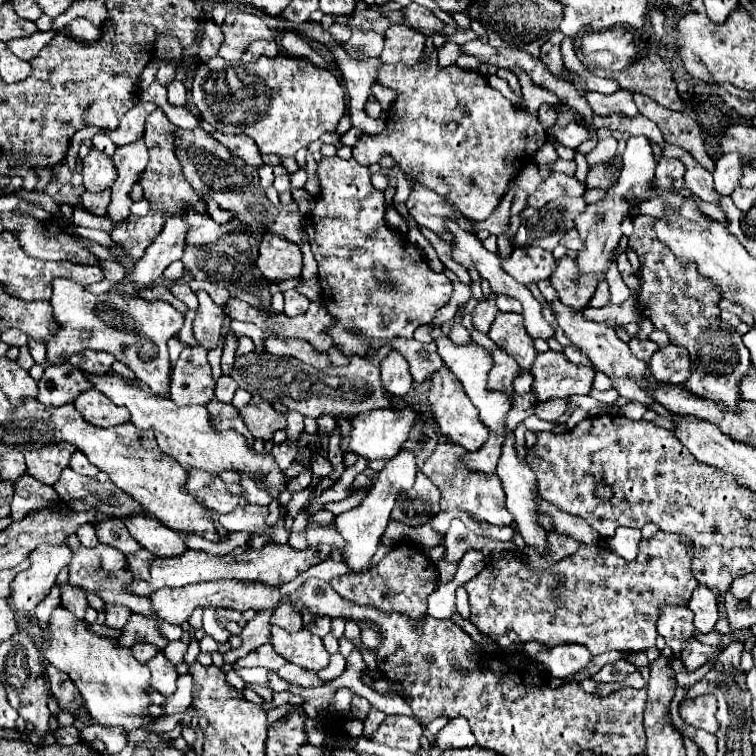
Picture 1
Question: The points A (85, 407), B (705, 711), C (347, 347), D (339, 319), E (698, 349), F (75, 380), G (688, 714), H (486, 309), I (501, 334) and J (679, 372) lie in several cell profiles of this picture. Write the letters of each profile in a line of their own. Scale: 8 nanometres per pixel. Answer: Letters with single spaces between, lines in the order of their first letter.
A
B G
C D
E
F
H
I
J

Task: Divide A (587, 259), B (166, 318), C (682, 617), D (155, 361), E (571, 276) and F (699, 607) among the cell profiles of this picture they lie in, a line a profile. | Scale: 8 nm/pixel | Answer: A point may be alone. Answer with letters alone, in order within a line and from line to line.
A
B D
C
E
F

